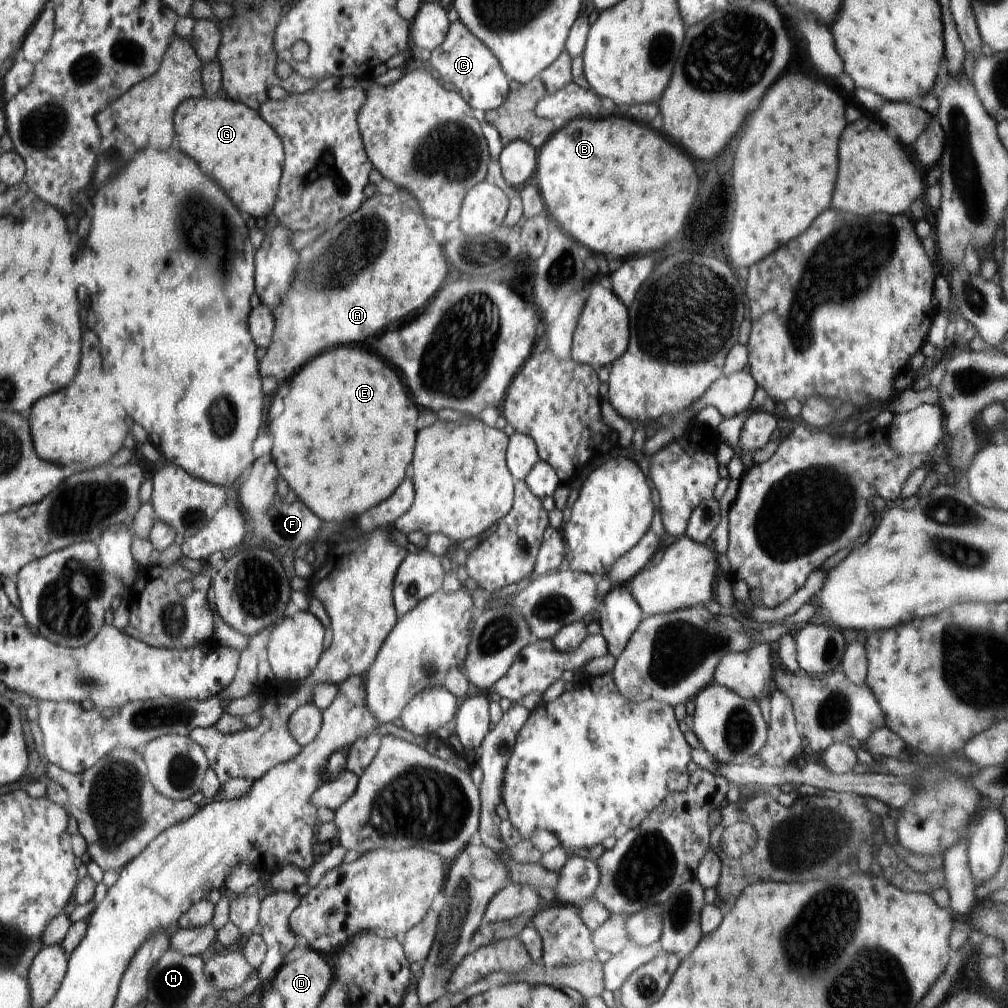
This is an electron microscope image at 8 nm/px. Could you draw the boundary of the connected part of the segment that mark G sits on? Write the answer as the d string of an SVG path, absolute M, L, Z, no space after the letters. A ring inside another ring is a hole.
M205 95L199 99L189 98L181 103L182 106L177 106L178 118L173 118L174 122L178 122L180 150L186 150L190 158L198 158L198 162L202 162L202 170L210 170L210 174L214 174L214 178L222 182L222 190L226 190L226 194L234 198L236 207L242 211L242 214L247 214L248 217L253 216L263 222L263 219L273 212L283 171L283 144L276 131L261 117L260 111L244 103L228 99L226 96Z

